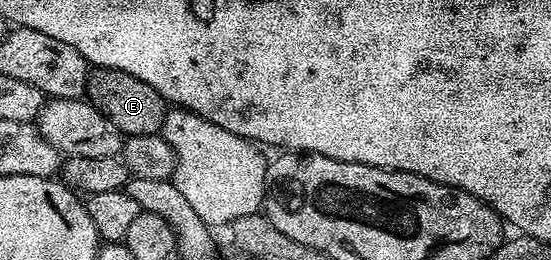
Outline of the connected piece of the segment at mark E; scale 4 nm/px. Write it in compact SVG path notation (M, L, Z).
M91 67L86 73L84 96L123 137L140 134L152 136L162 131L162 123L168 111L168 101L159 92L152 90L148 82L140 82L140 78L124 74L124 70Z

